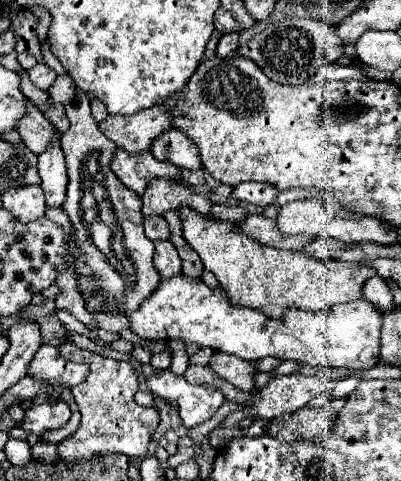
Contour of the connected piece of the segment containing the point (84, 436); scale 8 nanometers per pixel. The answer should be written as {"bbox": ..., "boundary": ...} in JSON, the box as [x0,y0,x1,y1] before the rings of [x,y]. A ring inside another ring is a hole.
{"bbox":[56,340,160,464],"boundary":[[[68,340],[58,346],[58,352],[64,360],[88,364],[90,372],[84,382],[72,386],[74,400],[82,414],[80,428],[58,446],[56,456],[66,464],[80,464],[104,454],[126,454],[130,458],[146,456],[151,438],[160,422],[160,415],[157,409],[134,402],[134,394],[138,390],[138,376],[132,364],[90,350],[82,350]]]}

